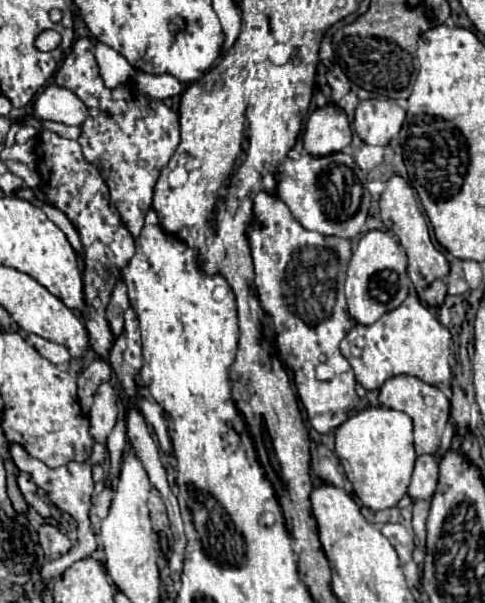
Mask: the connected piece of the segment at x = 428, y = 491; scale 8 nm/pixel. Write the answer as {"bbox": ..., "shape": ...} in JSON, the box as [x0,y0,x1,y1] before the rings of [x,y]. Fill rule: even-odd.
{"bbox":[409,456,437,500],"shape":[[[419,456],[409,480],[409,496],[415,500],[431,500],[437,488],[437,464],[431,456]]]}

